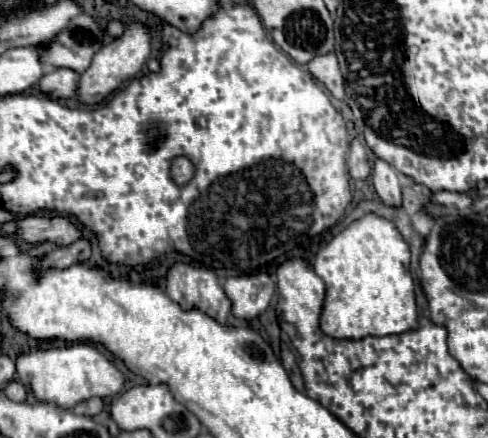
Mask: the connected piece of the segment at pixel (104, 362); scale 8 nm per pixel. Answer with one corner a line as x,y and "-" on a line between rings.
72,343
62,349
46,349
18,355
16,373
24,385
28,373
28,385
36,399
54,403
62,409
72,409
80,401
86,401
90,397
114,397
124,387
122,373
106,359
106,355
96,351
92,343

